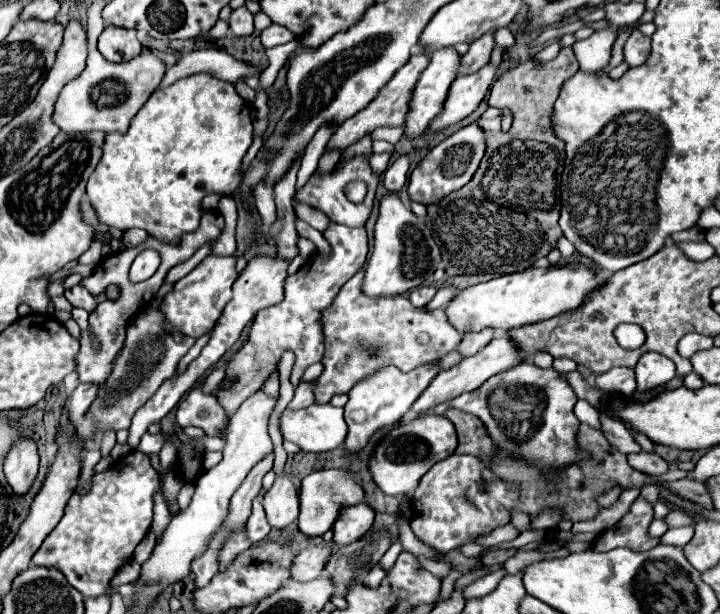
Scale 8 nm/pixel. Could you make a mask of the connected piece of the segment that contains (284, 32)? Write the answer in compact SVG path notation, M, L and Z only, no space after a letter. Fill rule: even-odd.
M272 24L270 28L266 28L262 32L262 46L264 48L274 48L274 46L286 44L290 40L294 40L294 34L288 28L280 26L280 24Z

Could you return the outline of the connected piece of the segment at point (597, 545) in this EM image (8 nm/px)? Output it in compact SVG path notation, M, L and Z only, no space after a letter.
M638 498L630 512L610 530L606 530L602 536L598 536L592 544L592 550L598 552L606 552L618 546L626 546L632 550L648 550L654 548L660 540L652 540L648 536L648 526L652 522L654 510L650 506L650 502L646 502L644 498Z

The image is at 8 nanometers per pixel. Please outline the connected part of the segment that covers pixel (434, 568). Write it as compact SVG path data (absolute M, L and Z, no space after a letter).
M418 557L418 560L423 568L430 571L432 574L440 578L445 579L450 571L450 564L442 561L434 561L426 559L424 557Z

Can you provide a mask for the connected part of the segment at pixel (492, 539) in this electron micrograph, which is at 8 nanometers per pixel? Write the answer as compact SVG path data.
M512 524L500 526L496 530L492 530L488 536L484 536L478 544L486 544L486 546L500 546L504 542L512 542L518 536L518 530Z

